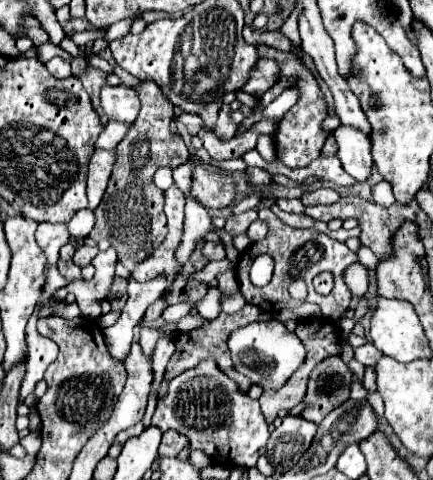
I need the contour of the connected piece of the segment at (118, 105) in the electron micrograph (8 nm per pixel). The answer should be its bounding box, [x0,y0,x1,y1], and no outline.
[99,85,139,123]

